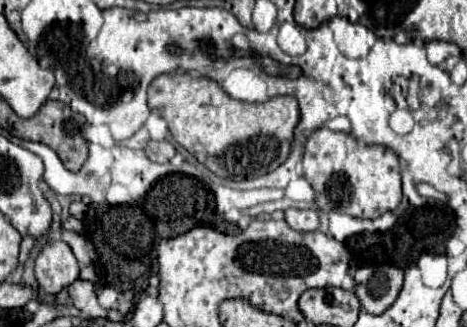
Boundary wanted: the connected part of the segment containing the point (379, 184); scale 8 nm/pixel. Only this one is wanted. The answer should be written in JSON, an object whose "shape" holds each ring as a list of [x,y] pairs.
{"shape":[[[317,128],[305,142],[303,176],[315,190],[315,204],[323,212],[341,212],[355,218],[377,218],[401,202],[401,166],[393,150],[365,146],[351,134]]]}

